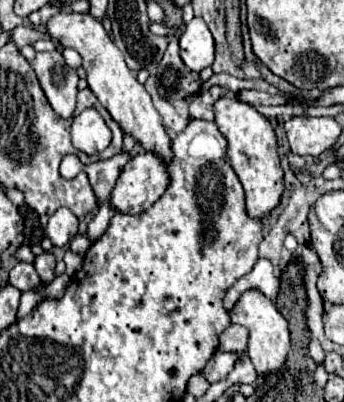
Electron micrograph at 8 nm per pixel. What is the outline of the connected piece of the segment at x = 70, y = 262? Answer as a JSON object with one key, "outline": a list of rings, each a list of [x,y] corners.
{"outline":[[[69,250],[65,252],[65,258],[63,258],[63,260],[65,260],[65,264],[67,264],[67,274],[69,274],[69,276],[73,276],[73,274],[81,268],[81,264],[83,264],[83,258],[81,258],[79,254],[69,252]]]}

